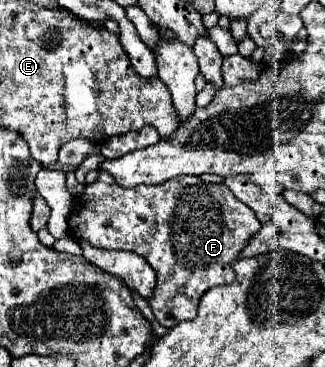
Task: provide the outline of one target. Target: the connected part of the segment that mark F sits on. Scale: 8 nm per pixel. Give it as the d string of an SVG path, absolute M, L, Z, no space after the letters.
M98 171L98 179L84 187L84 195L76 201L68 225L76 239L84 239L90 245L104 249L132 251L150 263L150 267L156 271L156 287L148 303L156 321L168 329L180 321L196 317L198 301L206 289L234 281L230 263L238 259L238 253L248 243L250 235L260 229L260 221L252 209L240 203L224 183L204 183L200 177L184 175L158 185L124 189L110 179L110 175L104 175L104 171Z

